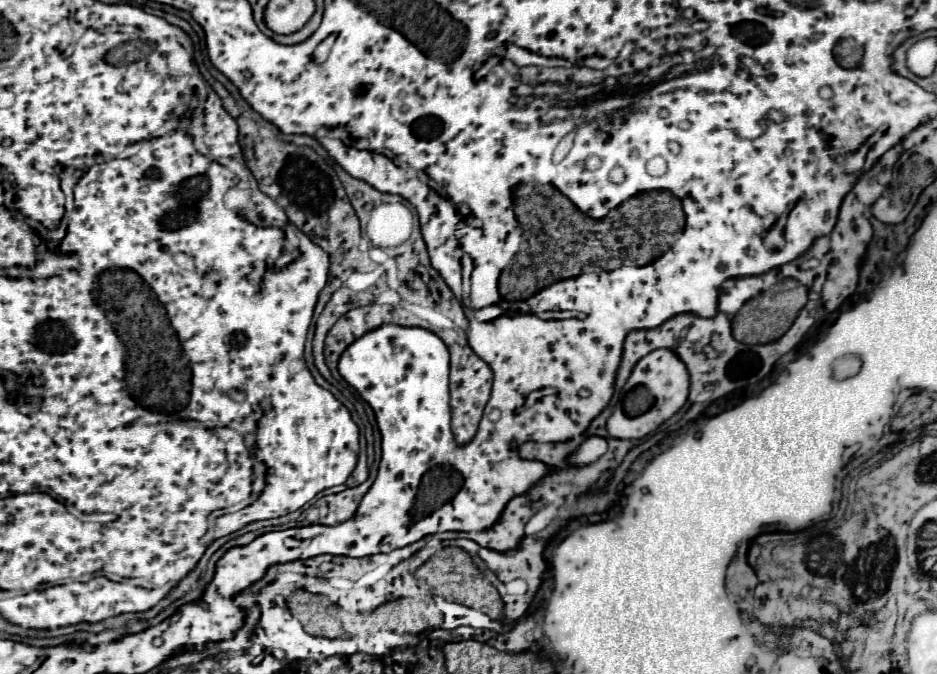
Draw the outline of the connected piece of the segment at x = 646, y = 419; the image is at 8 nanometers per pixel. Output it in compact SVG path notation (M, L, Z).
M668 349L650 351L646 357L642 357L634 365L630 377L632 377L632 385L640 383L640 385L648 387L648 395L652 397L652 401L650 401L650 407L644 413L636 415L636 417L628 417L624 413L624 409L622 411L612 411L612 415L608 417L606 429L608 429L610 437L616 437L616 439L640 439L640 437L648 435L662 421L672 417L684 405L684 401L688 397L688 371L686 371L684 363L678 359L678 355L674 351L668 351Z

